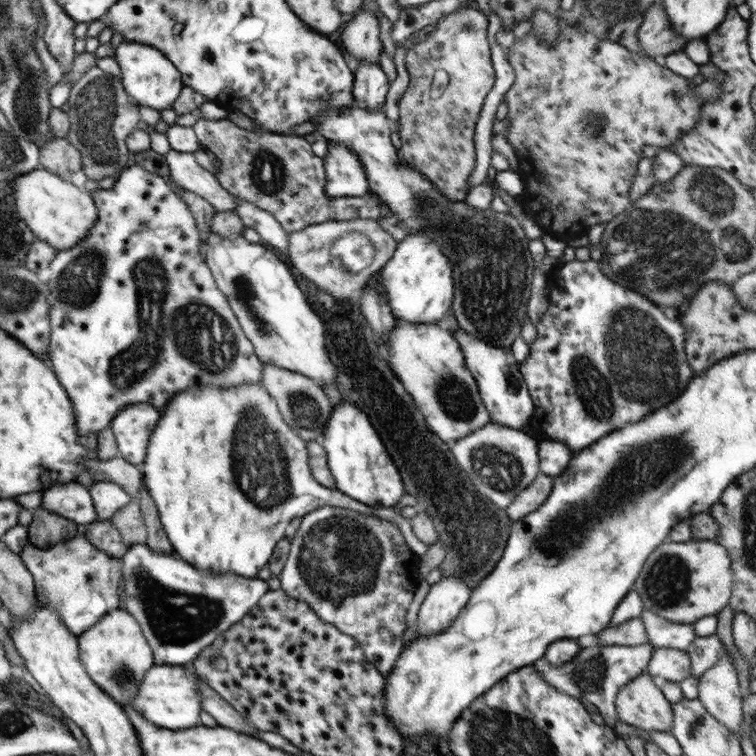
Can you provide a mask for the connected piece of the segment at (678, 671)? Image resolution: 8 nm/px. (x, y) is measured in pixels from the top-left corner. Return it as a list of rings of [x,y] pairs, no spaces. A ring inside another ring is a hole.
[[[655,648],[646,673],[651,677],[659,676],[664,680],[682,682],[691,674],[689,653],[677,648]]]

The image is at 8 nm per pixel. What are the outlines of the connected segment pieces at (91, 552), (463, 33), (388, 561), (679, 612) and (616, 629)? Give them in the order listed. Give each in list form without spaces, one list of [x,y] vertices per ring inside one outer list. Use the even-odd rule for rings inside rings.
[[[84,533],[76,534],[50,549],[41,549],[29,542],[19,555],[33,577],[40,597],[52,601],[59,619],[76,636],[92,628],[111,610],[119,608],[121,561],[96,548]]]
[[[460,7],[457,11],[454,11],[446,18],[442,17],[437,22],[437,27],[434,31],[427,34],[426,40],[422,43],[414,45],[406,53],[405,66],[409,72],[409,85],[404,92],[404,95],[398,102],[399,106],[399,120],[401,122],[400,130],[395,133],[396,143],[398,147],[398,152],[401,154],[402,158],[410,165],[416,167],[423,175],[427,176],[427,179],[431,180],[431,183],[435,184],[435,187],[444,193],[449,199],[464,201],[466,195],[469,192],[468,178],[474,170],[477,161],[477,148],[475,147],[475,130],[477,127],[478,119],[480,118],[480,113],[488,97],[488,93],[492,90],[495,83],[495,72],[491,61],[491,48],[490,42],[488,42],[488,27],[489,27],[489,17],[482,13],[480,9],[472,9],[468,7]]]
[[[322,506],[316,508],[312,512],[305,514],[302,517],[302,522],[297,531],[293,532],[293,540],[291,542],[291,549],[284,565],[284,568],[278,574],[278,578],[281,582],[281,589],[289,593],[290,596],[296,600],[300,600],[309,604],[309,607],[317,613],[320,620],[324,620],[327,623],[334,625],[340,632],[351,636],[356,642],[362,647],[368,662],[371,662],[384,676],[393,669],[396,659],[401,655],[404,638],[404,631],[407,629],[406,626],[406,614],[408,614],[408,608],[416,596],[416,590],[418,585],[421,583],[419,575],[419,567],[421,564],[421,558],[410,551],[406,540],[400,531],[400,528],[393,522],[385,519],[379,519],[376,517],[368,517],[350,510],[347,508],[333,507],[333,506]]]
[[[691,538],[690,542],[684,542],[684,544],[676,544],[676,542],[662,544],[646,560],[633,589],[640,595],[644,609],[651,610],[654,614],[670,622],[692,625],[702,617],[717,615],[725,606],[729,606],[734,574],[731,567],[732,560],[728,554],[726,548],[722,548],[722,545],[715,540],[694,539],[692,542]]]
[[[641,617],[627,620],[613,627],[606,627],[598,634],[598,641],[601,642],[601,646],[652,644],[651,640],[648,640]]]

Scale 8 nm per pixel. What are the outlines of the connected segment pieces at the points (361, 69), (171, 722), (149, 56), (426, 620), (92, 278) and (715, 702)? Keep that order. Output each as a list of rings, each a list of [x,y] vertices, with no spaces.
[[[359,60],[353,82],[353,98],[361,109],[379,110],[384,107],[390,81],[378,64]]]
[[[192,664],[154,665],[146,671],[131,706],[146,720],[160,728],[180,730],[196,727],[200,724],[200,712],[203,709],[203,698],[199,694],[200,681],[204,680],[197,676]]]
[[[124,39],[115,48],[113,56],[120,68],[124,90],[134,103],[139,107],[150,107],[159,111],[172,108],[183,90],[181,72],[174,66],[171,60],[162,54],[157,48],[150,45],[127,41]]]
[[[456,576],[443,577],[437,584],[432,584],[418,611],[419,636],[445,631],[468,604],[471,593],[464,580],[458,580]]]
[[[130,163],[115,178],[112,188],[102,189],[99,186],[93,186],[91,195],[98,209],[96,224],[91,228],[87,237],[74,248],[57,251],[54,260],[49,264],[52,274],[47,282],[50,289],[53,290],[53,296],[49,299],[53,326],[52,342],[50,342],[50,353],[53,360],[50,363],[54,364],[54,373],[72,401],[76,433],[82,438],[92,432],[100,433],[110,427],[118,411],[129,404],[150,403],[160,412],[171,401],[172,396],[192,386],[213,385],[228,388],[228,386],[238,386],[238,384],[260,382],[262,364],[256,358],[250,340],[244,336],[226,296],[218,290],[212,271],[205,263],[205,258],[198,253],[198,246],[204,242],[198,236],[197,224],[194,216],[191,215],[192,212],[170,184],[161,176]]]
[[[728,650],[699,678],[698,699],[716,720],[741,740],[743,697],[737,670]]]

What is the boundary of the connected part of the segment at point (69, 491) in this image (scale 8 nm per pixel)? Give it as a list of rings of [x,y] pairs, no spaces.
[[[76,481],[57,484],[44,491],[40,507],[73,520],[80,528],[98,520],[88,487]]]

